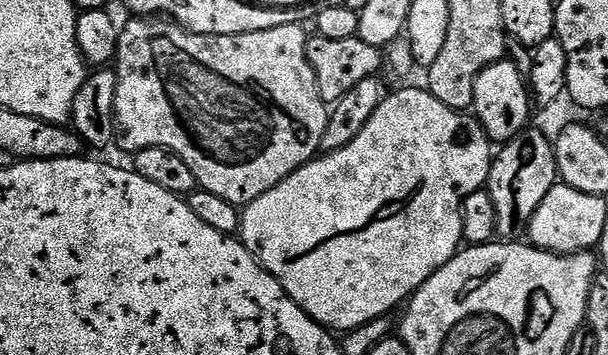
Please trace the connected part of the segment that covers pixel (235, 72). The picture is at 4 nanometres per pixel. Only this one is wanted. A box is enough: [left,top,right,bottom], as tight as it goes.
[113,17,329,205]

